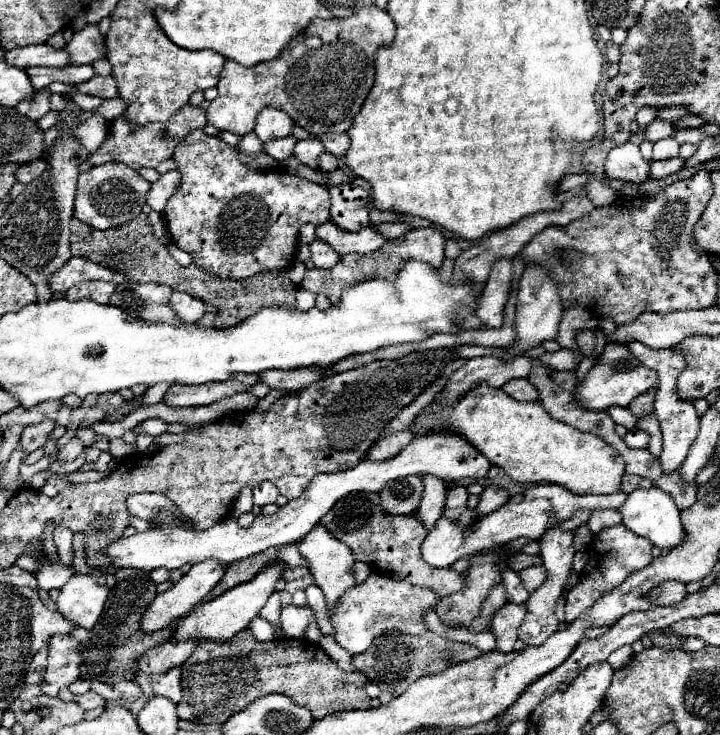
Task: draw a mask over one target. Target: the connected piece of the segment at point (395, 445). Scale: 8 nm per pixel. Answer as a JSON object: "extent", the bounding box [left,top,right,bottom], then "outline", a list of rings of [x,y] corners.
{"extent":[369,431,413,461],"outline":[[[397,431],[397,433],[391,433],[389,437],[379,437],[371,449],[369,449],[369,459],[375,459],[375,461],[381,461],[381,459],[391,459],[395,457],[405,445],[409,445],[413,439],[413,433],[411,431]]]}

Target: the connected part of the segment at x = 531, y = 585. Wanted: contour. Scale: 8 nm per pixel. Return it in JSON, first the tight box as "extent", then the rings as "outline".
{"extent":[519,565,545,591],"outline":[[[537,565],[537,567],[527,567],[523,571],[519,571],[519,577],[521,577],[521,583],[525,589],[533,591],[537,589],[543,581],[545,581],[545,567],[543,565]]]}

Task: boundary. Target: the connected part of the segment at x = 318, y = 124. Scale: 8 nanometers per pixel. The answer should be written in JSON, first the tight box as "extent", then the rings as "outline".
{"extent":[207,5,395,135],"outline":[[[371,5],[363,7],[349,17],[333,17],[333,19],[315,19],[305,31],[301,31],[291,43],[287,51],[279,55],[279,59],[271,59],[267,63],[257,63],[255,67],[239,67],[239,63],[225,59],[223,71],[217,83],[217,99],[213,99],[207,107],[207,123],[237,135],[245,135],[253,131],[255,115],[263,107],[283,109],[293,123],[307,129],[309,133],[343,133],[349,129],[353,117],[361,111],[361,105],[373,87],[375,67],[373,57],[377,47],[389,45],[395,37],[395,23],[387,11]]]}

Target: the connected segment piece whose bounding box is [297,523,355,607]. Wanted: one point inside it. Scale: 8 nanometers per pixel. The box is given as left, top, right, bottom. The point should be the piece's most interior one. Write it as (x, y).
(330, 562)

